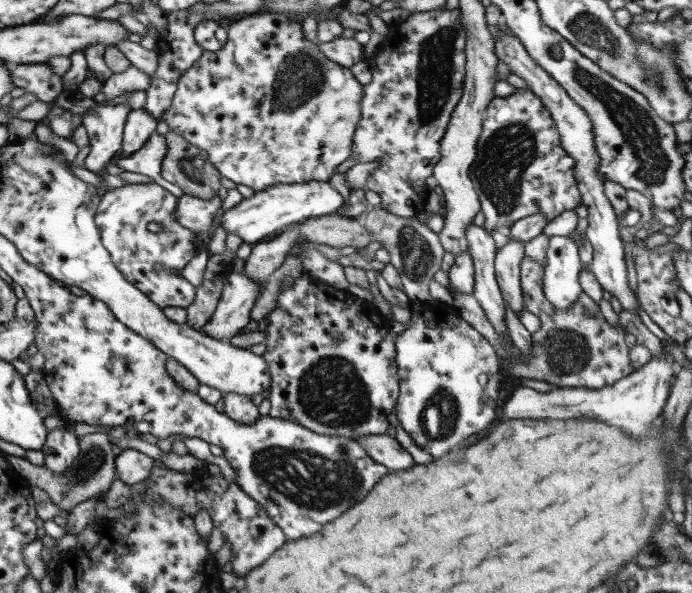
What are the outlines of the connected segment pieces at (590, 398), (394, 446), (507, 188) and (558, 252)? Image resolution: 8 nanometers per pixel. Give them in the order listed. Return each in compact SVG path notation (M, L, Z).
M662 344L660 355L652 356L644 366L610 386L602 386L599 389L555 387L548 392L538 392L522 385L516 386L502 406L502 419L594 418L594 420L604 420L606 424L612 426L620 426L628 434L642 436L652 424L652 420L663 412L673 386L673 379L674 358L666 345Z
M387 433L362 435L357 441L369 458L384 466L389 472L409 470L416 464L398 440Z
M517 88L514 94L506 97L505 99L497 99L496 97L486 110L484 123L482 127L482 134L478 140L478 146L476 150L476 160L469 168L469 177L473 182L474 188L478 193L478 198L481 202L481 210L485 215L484 228L488 233L492 234L493 230L507 231L514 222L524 217L530 216L536 213L544 213L548 221L556 218L564 211L576 209L582 202L582 194L578 190L578 182L576 182L576 176L574 176L574 167L576 166L576 160L572 156L568 156L568 152L562 148L562 142L560 142L560 135L556 128L556 123L551 118L550 112L544 107L543 102L538 98L538 95L534 94L531 89Z
M551 236L547 241L546 268L542 288L556 309L570 309L582 293L579 248L568 236Z

